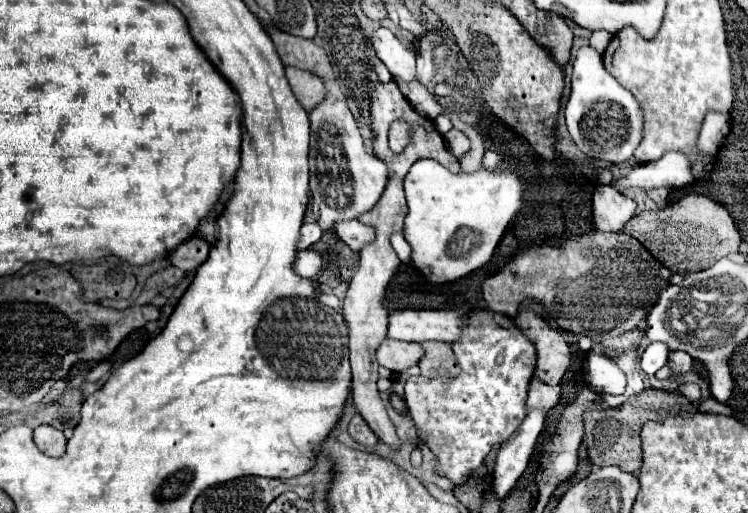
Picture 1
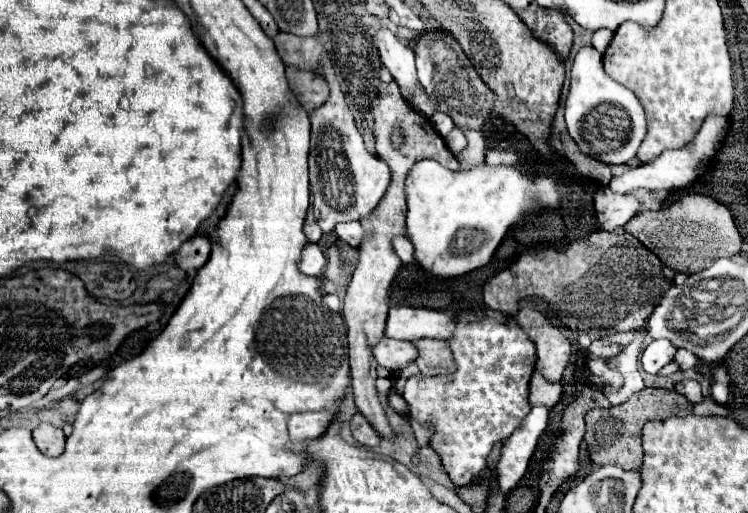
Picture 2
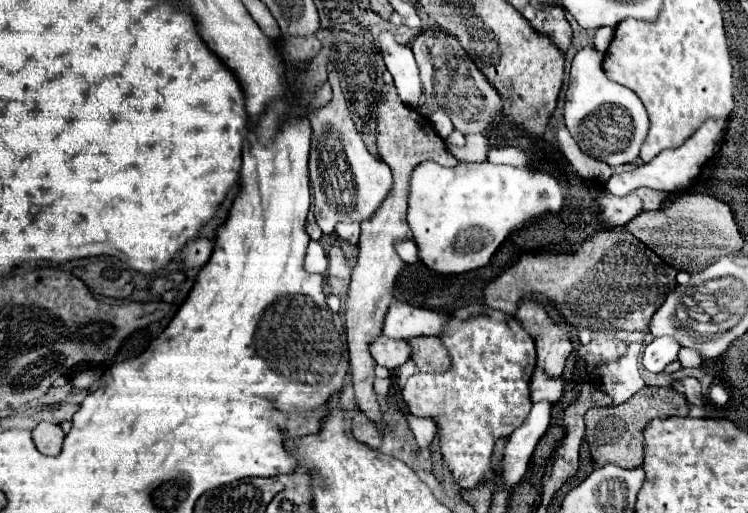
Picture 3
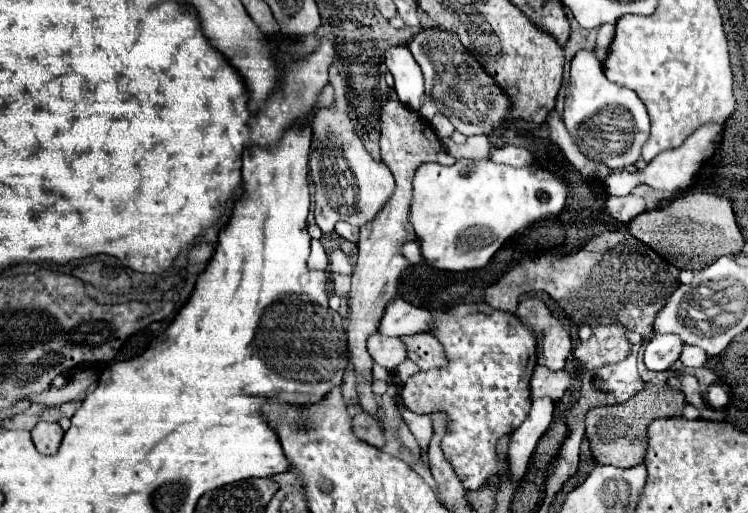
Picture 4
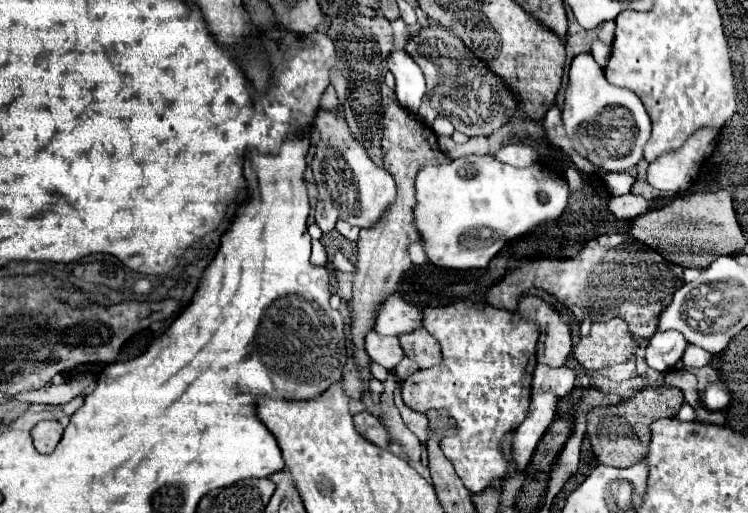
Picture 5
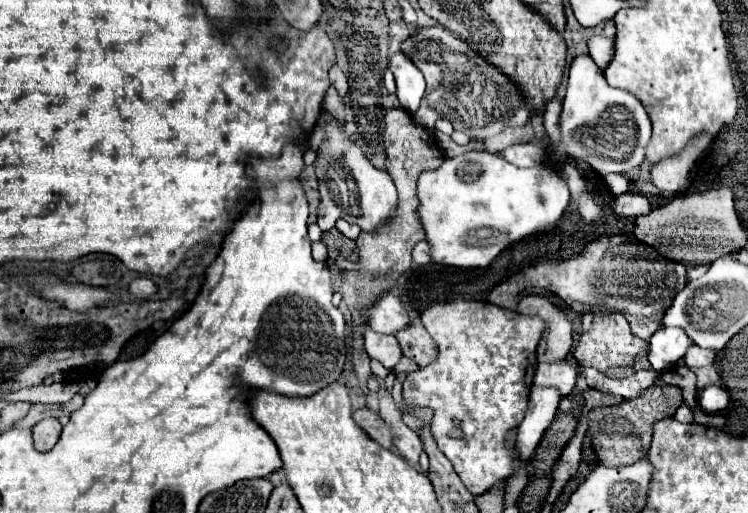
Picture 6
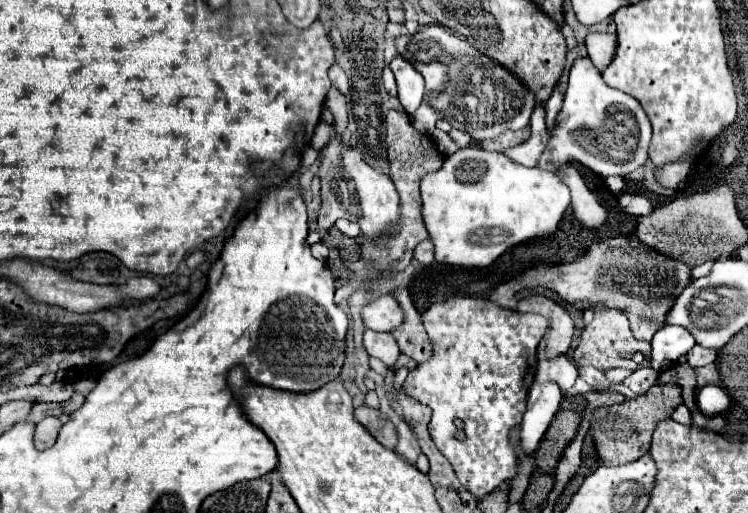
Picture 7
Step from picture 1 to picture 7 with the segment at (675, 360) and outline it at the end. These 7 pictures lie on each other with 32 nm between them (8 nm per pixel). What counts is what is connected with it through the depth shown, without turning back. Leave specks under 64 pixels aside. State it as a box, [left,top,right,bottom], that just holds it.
[686,346,716,368]

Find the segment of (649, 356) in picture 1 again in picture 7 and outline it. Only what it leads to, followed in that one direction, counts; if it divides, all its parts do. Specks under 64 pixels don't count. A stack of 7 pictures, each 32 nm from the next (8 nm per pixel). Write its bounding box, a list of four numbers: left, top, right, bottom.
[650,326,696,370]

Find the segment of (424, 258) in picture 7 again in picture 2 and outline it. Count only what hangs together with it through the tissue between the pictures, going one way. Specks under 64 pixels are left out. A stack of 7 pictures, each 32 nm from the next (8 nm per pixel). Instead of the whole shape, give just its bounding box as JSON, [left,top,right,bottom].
[392,236,414,264]

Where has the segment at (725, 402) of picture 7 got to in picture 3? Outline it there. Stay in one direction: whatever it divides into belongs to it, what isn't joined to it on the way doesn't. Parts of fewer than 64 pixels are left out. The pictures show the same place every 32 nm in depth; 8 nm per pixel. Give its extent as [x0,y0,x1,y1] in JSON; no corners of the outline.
[708,384,728,406]

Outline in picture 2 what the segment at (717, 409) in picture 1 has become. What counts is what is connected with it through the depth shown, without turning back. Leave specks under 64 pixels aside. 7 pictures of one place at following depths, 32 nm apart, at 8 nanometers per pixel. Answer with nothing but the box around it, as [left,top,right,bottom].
[693,398,728,416]

